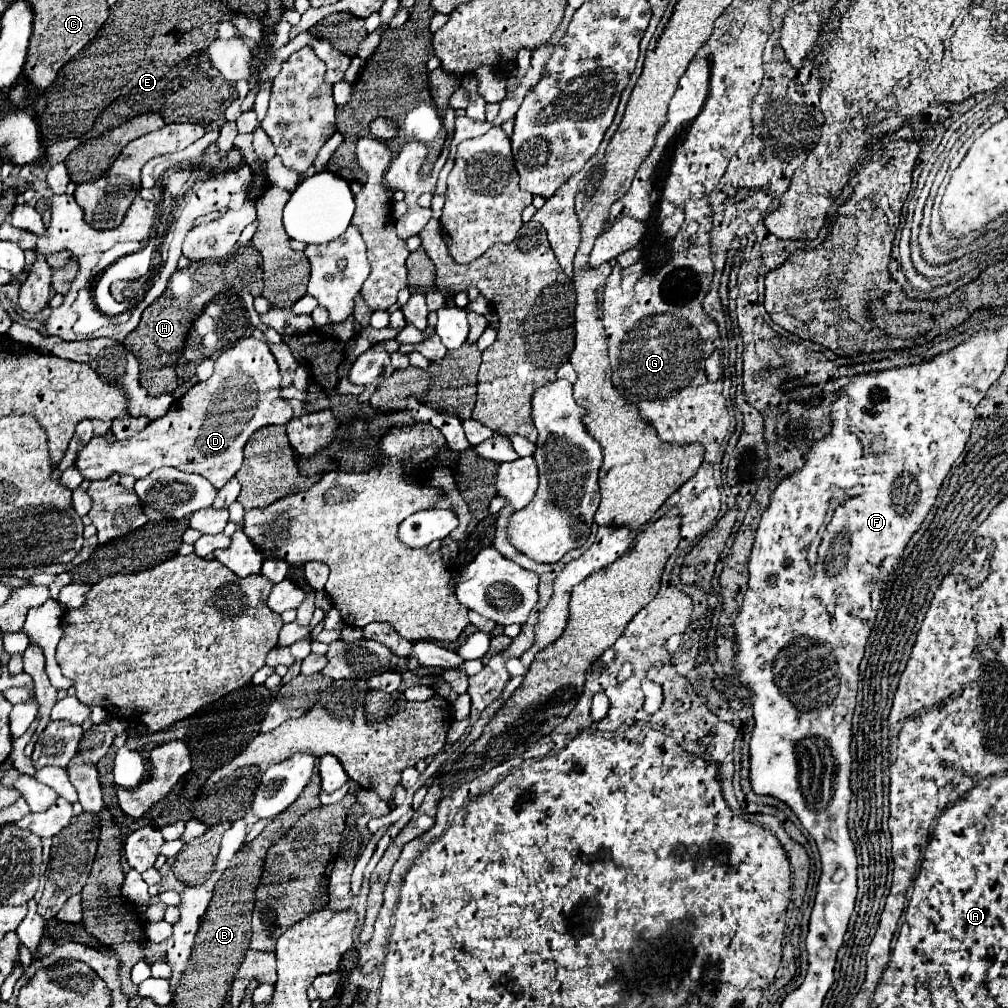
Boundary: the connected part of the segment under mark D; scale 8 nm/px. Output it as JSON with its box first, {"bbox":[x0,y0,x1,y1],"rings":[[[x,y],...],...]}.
{"bbox":[77,336,293,490],"rings":[[[253,336],[243,338],[237,346],[227,348],[221,352],[221,356],[215,360],[215,372],[209,380],[199,382],[193,386],[181,400],[175,400],[171,410],[163,416],[151,422],[143,432],[137,436],[131,436],[121,442],[105,442],[105,438],[95,436],[77,458],[77,468],[81,470],[85,480],[107,480],[113,472],[117,474],[133,474],[135,478],[147,476],[153,468],[159,466],[173,466],[183,472],[193,472],[205,476],[217,490],[227,484],[231,476],[241,468],[243,464],[243,446],[249,440],[249,436],[269,424],[287,424],[293,420],[293,408],[287,404],[287,400],[279,394],[281,390],[281,372],[279,366],[269,350],[269,344],[265,340],[257,340]]]}

